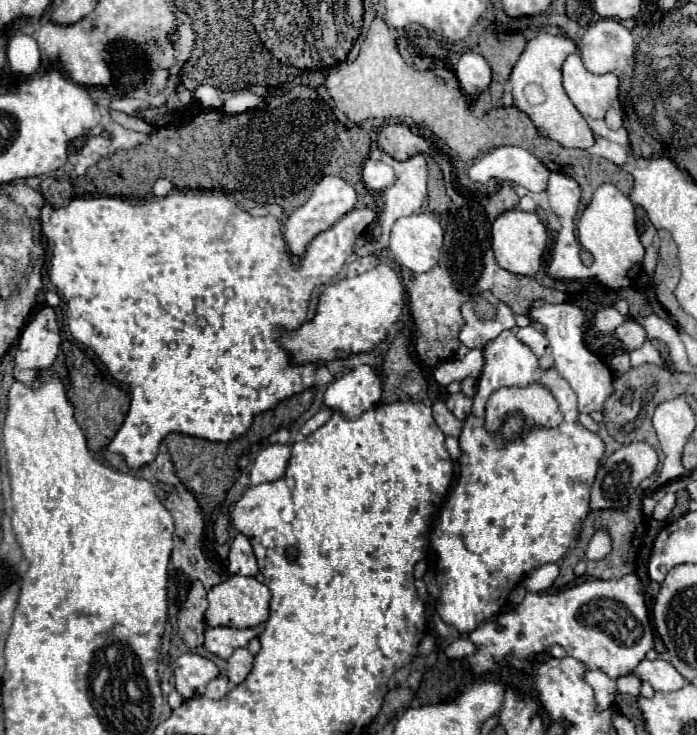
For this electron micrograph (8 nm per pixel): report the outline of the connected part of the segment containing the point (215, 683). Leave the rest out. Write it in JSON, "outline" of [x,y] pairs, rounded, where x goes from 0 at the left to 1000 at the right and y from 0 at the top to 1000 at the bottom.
{"outline":[[[313,920],[313,922],[307,922],[307,925],[298,931],[293,947],[313,952],[313,950],[321,950],[324,941],[327,941],[327,925],[324,925],[321,920]]]}

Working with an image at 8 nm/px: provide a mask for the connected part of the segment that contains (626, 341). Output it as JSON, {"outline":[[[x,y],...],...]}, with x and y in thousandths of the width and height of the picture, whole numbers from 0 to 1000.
{"outline":[[[898,435],[892,444],[887,444],[881,449],[881,457],[892,465],[892,471],[901,479],[918,473],[924,468],[924,463],[927,463],[927,452],[924,452],[924,446],[912,435]]]}

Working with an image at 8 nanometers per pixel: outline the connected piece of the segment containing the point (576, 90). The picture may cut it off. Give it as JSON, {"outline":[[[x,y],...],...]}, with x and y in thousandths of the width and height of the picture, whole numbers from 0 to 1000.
{"outline":[[[818,73],[809,84],[809,122],[815,128],[815,133],[821,136],[821,141],[829,147],[829,152],[841,161],[867,161],[869,150],[887,136],[887,103],[884,101],[864,101],[855,103],[849,98],[844,98],[835,87],[832,73]]]}

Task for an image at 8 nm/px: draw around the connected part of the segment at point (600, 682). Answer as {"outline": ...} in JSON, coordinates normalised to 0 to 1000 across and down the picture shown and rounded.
{"outline":[[[844,912],[841,914],[841,928],[849,933],[852,939],[852,950],[855,950],[855,966],[869,966],[872,958],[881,955],[884,947],[884,928],[878,922],[872,922],[864,912]]]}

